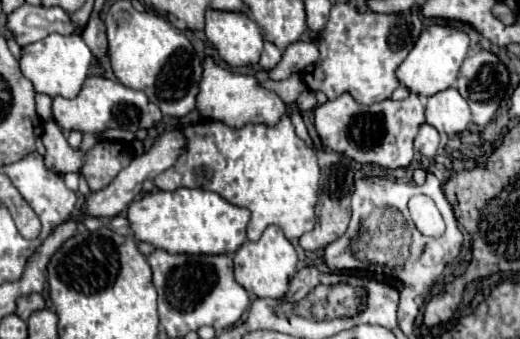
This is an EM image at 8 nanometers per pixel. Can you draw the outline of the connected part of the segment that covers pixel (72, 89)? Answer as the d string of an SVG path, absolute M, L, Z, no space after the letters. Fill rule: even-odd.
M53 33L43 41L23 47L19 59L23 75L33 83L37 93L45 93L49 97L61 95L67 99L73 99L79 93L83 81L89 75L89 65L91 65L91 51L83 43L81 35L59 35L59 33Z

